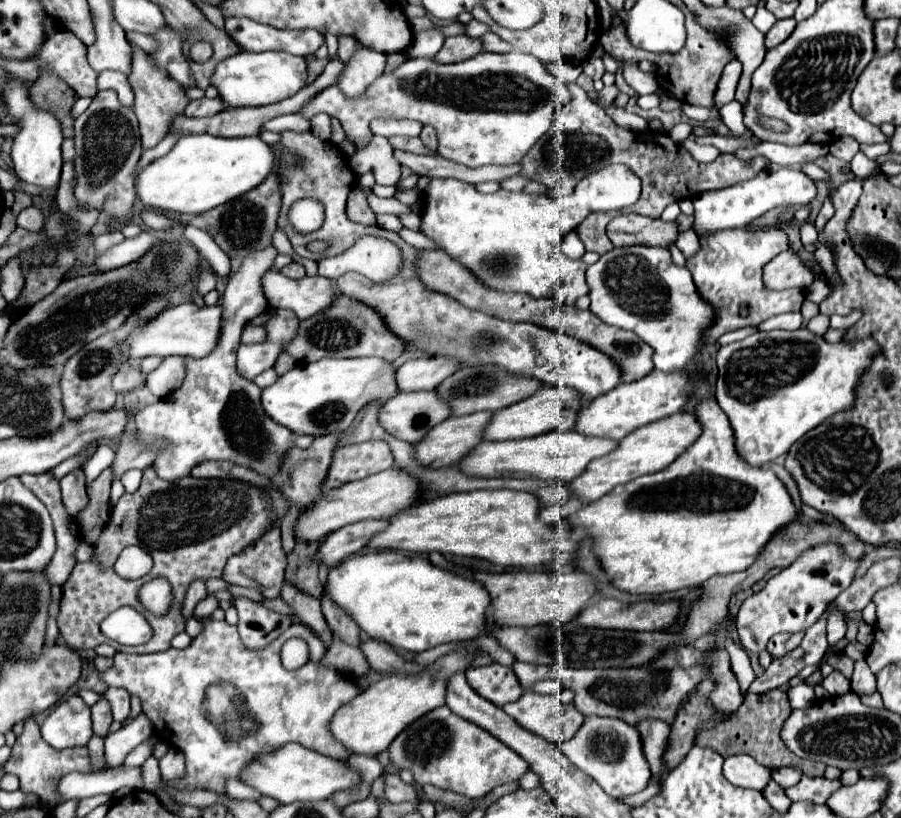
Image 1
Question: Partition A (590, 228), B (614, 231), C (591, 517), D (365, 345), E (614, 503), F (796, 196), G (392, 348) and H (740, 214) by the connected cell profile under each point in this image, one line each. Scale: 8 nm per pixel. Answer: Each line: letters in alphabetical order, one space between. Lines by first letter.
A
B
C E
D G
F H

